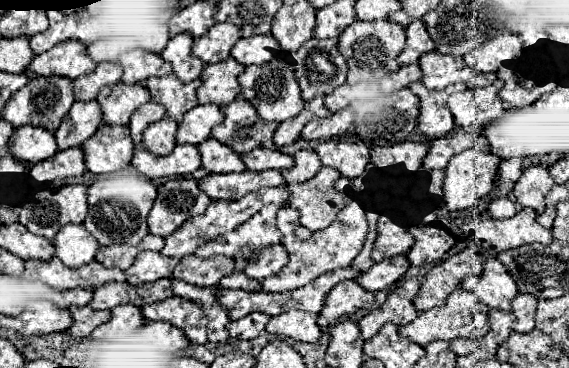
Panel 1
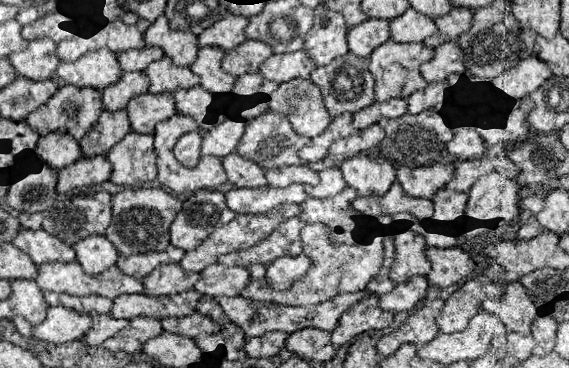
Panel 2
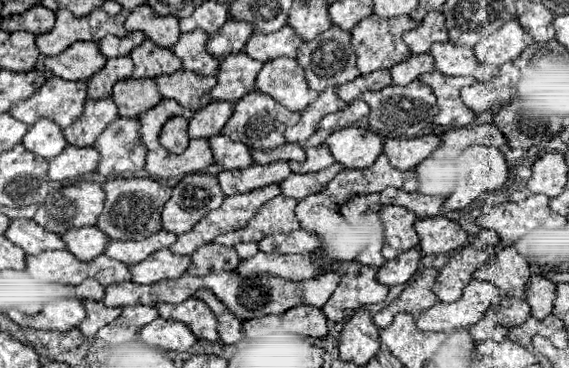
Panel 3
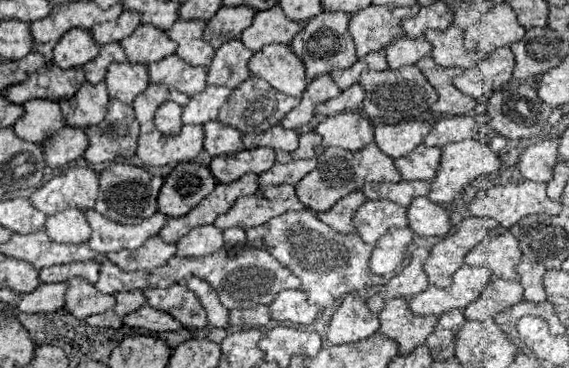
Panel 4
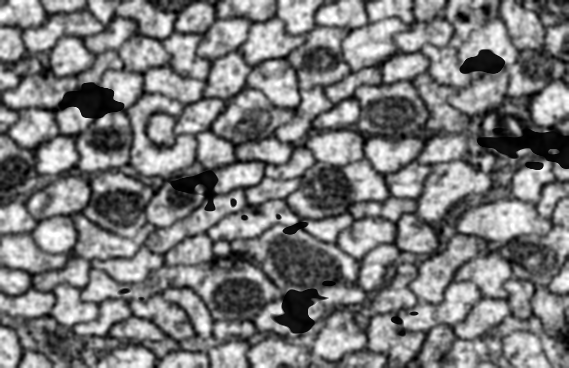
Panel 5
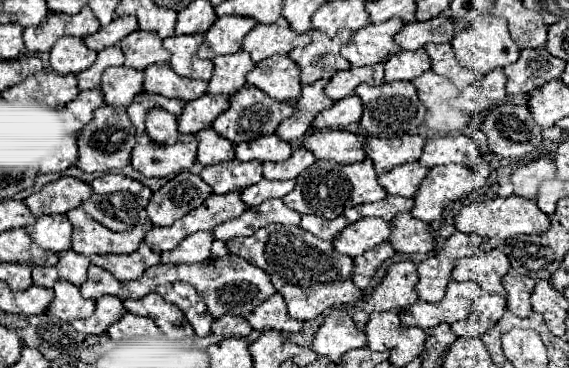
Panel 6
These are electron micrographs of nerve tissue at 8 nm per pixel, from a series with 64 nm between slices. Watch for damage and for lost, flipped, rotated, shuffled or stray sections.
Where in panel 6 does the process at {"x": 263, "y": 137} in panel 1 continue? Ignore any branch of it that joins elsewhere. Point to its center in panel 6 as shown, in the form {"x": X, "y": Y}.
{"x": 252, "y": 114}

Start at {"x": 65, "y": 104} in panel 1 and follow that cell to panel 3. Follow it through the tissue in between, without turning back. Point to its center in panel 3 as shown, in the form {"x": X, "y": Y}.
{"x": 62, "y": 101}

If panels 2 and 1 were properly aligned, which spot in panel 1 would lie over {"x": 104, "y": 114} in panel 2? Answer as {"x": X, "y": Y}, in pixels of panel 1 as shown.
{"x": 77, "y": 103}

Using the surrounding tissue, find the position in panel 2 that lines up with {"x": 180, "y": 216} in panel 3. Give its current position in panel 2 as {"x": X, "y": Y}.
{"x": 188, "y": 231}

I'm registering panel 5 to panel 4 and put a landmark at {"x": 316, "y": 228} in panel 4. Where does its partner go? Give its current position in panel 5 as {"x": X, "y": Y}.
{"x": 307, "y": 244}

